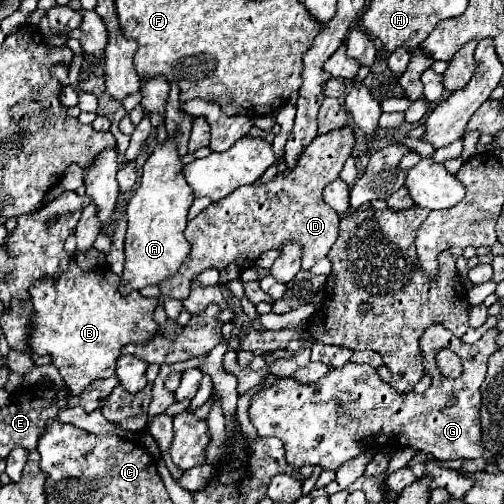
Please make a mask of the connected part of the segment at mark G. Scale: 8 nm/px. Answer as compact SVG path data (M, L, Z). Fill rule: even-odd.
M442 324L428 326L420 338L420 354L424 360L424 370L432 378L432 384L426 392L422 392L422 394L414 394L414 392L396 394L390 388L390 384L380 380L378 370L374 366L348 362L342 368L330 370L324 378L320 378L314 384L302 384L294 378L280 378L268 390L256 392L252 396L252 402L250 402L250 420L262 438L276 436L282 440L282 444L286 448L286 462L290 466L296 466L296 468L310 464L310 466L322 466L322 468L336 470L338 466L342 466L342 462L348 462L350 458L356 458L358 454L362 454L362 450L374 450L376 452L376 450L386 448L386 446L388 448L406 446L406 448L422 450L422 452L432 454L438 460L484 458L484 448L480 444L480 438L482 438L482 430L480 430L480 402L482 402L480 386L482 386L482 380L486 378L486 362L488 362L490 354L498 348L494 342L496 336L498 336L498 328L490 328L478 342L462 344L460 338L456 338ZM436 348L450 348L452 352L456 352L460 356L462 366L464 366L464 372L460 378L446 380L446 378L442 378L442 374L438 374L438 370L432 362L432 354ZM450 398L454 398L456 404L448 406Z

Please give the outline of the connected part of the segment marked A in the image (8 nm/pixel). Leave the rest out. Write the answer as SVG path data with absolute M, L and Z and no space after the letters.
M172 140L158 144L142 168L142 182L126 208L126 262L120 294L130 294L132 290L142 290L146 286L164 282L178 272L184 258L190 254L190 242L186 242L184 238L184 228L186 214L190 210L190 204L194 202L194 194L180 170L180 156Z

